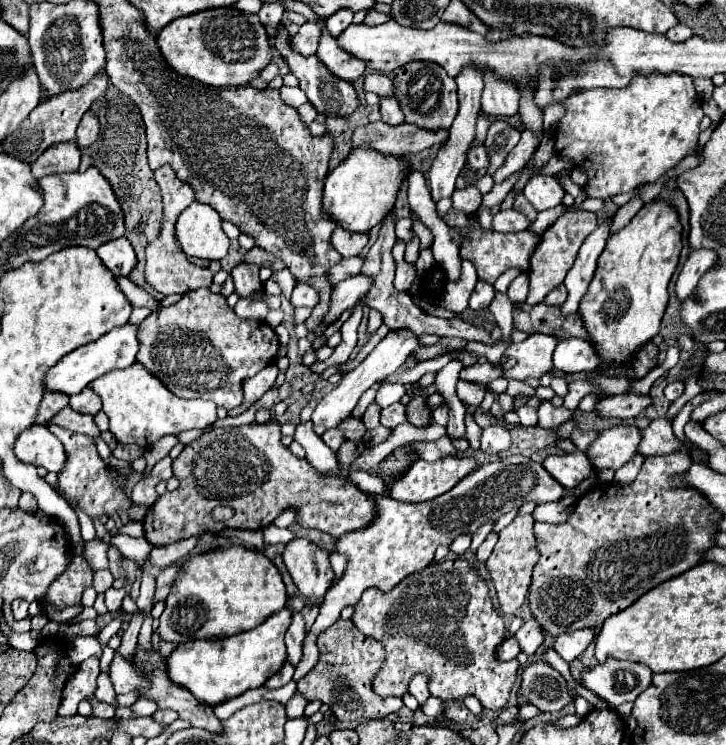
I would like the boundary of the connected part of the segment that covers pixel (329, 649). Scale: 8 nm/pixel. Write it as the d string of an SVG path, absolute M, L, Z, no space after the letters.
M338 618L324 634L320 634L318 648L320 660L310 670L310 674L298 682L298 690L312 700L328 704L338 720L386 718L404 706L402 698L380 698L372 690L372 680L386 662L384 644L362 634L352 620Z

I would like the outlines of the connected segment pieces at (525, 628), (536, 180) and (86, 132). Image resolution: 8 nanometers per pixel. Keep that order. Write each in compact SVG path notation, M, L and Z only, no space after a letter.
M530 618L526 624L522 624L522 628L516 632L516 640L522 648L522 652L526 652L528 656L532 656L536 652L536 648L542 644L544 640L544 632L540 630L540 624Z
M532 176L530 182L526 184L526 188L522 190L522 194L526 196L526 200L538 210L548 210L554 208L562 202L564 196L564 188L552 178L552 176Z
M86 112L82 122L80 122L80 126L78 126L78 130L76 130L76 144L78 144L78 148L86 148L92 142L96 142L98 130L100 130L98 118L92 112Z

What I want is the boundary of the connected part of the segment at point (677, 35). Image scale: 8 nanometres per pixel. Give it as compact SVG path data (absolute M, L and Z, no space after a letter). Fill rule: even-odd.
M678 24L678 26L674 26L672 30L666 32L666 38L672 40L672 42L686 42L692 36L694 36L692 34L692 28L690 26L684 26L684 24Z

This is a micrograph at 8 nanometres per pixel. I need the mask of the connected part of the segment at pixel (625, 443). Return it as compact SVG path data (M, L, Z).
M614 426L602 430L600 436L586 450L596 470L622 468L636 452L642 440L642 432L636 426Z

